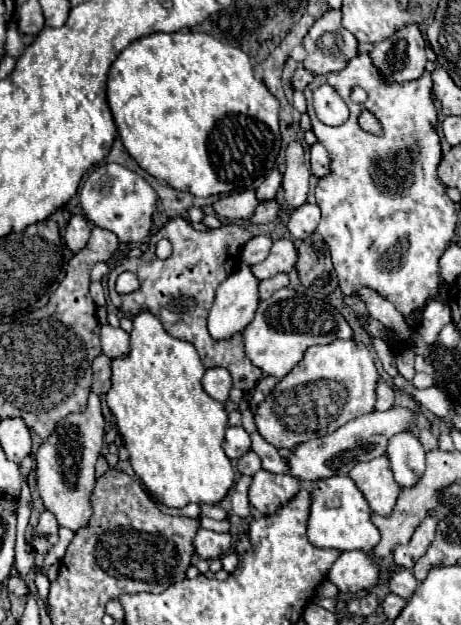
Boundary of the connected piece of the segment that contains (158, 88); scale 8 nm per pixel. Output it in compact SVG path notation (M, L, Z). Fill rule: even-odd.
M155 32L149 36L143 36L135 42L131 42L119 56L117 60L111 64L109 70L109 80L107 80L107 102L109 108L113 112L113 120L117 124L119 136L123 140L125 150L137 160L137 164L151 174L157 180L165 180L171 188L175 190L183 190L189 192L193 196L213 196L213 194L227 194L227 192L243 192L243 190L251 190L257 188L257 184L267 176L269 170L273 170L279 148L281 148L281 134L279 134L279 100L265 88L263 82L259 82L253 76L253 66L249 62L249 56L245 52L241 52L239 48L227 46L219 40L215 40L209 34L201 34L201 32L173 32L173 34L165 34L165 32Z

